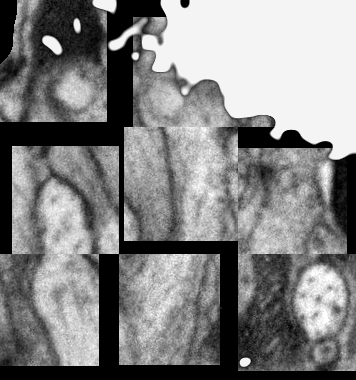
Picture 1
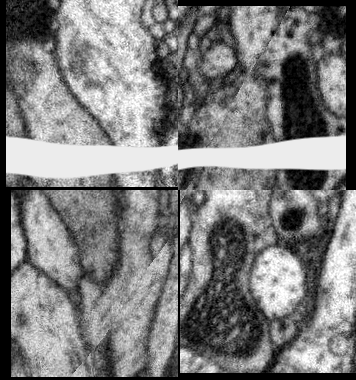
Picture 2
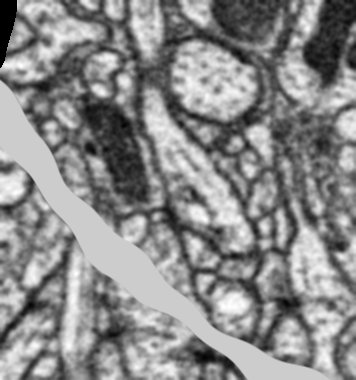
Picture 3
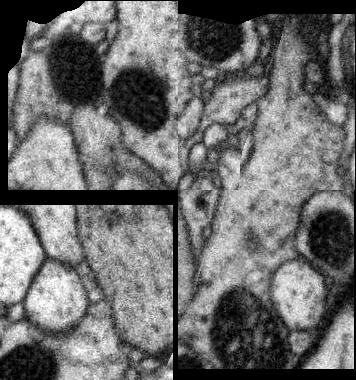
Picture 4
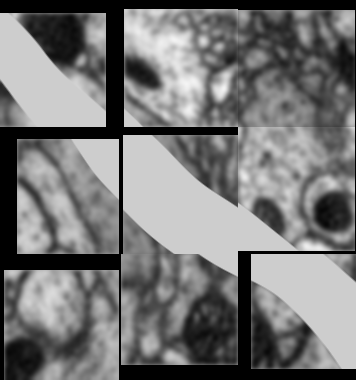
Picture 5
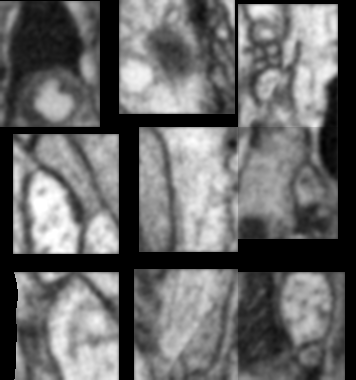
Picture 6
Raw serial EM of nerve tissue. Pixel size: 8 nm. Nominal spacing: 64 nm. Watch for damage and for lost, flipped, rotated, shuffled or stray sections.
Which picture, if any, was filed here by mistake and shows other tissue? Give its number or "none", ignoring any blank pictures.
3

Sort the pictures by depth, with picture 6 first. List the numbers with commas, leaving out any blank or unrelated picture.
6, 1, 2, 5, 4

